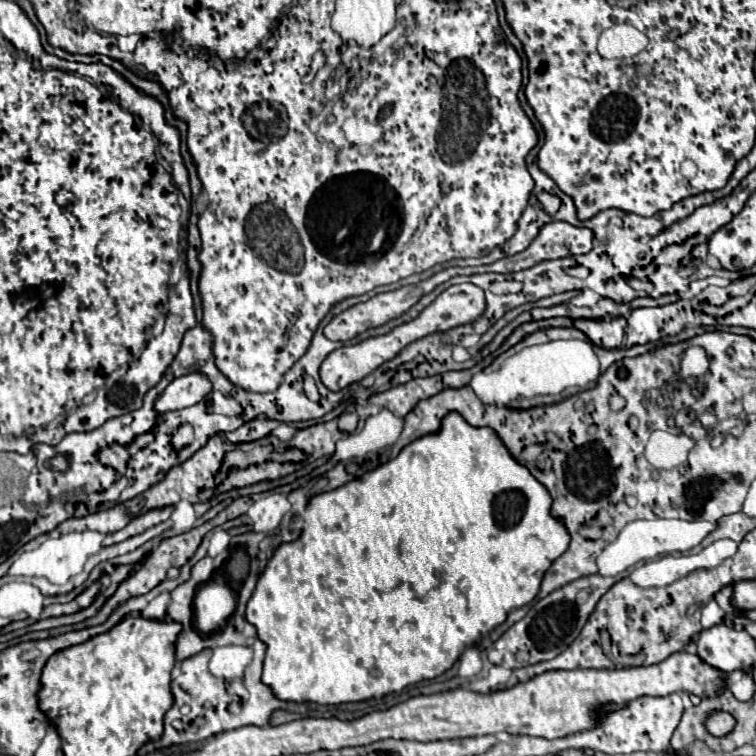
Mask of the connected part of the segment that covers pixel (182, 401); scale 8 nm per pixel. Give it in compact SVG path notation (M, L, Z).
M201 373L183 375L179 379L173 379L165 387L165 391L155 399L155 411L159 415L163 415L167 411L191 407L191 405L199 403L209 391L211 391L211 383L209 383L209 379L205 379L205 375L201 375Z

